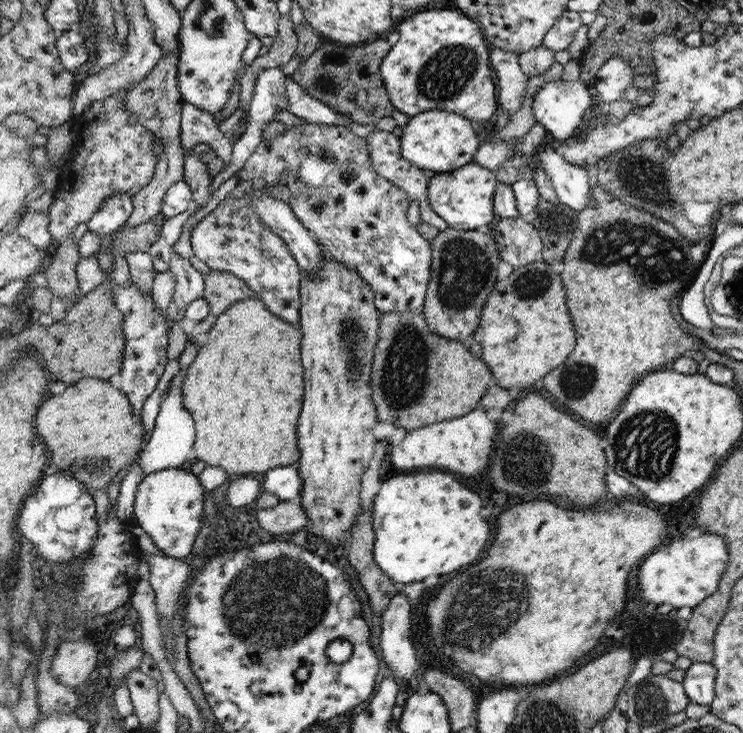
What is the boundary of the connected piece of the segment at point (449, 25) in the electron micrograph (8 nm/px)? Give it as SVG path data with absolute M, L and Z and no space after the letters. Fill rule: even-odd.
M432 10L402 20L396 30L400 32L400 40L383 60L380 73L388 94L392 96L392 104L400 112L409 117L428 110L453 112L467 117L472 122L483 124L493 118L496 112L496 86L492 70L488 66L488 46L484 44L482 32L478 32L476 21L471 17L462 18L462 14L454 10Z

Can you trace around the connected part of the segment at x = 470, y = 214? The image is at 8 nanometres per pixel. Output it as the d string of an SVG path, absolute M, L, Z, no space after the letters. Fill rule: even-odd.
M475 162L446 173L436 173L429 178L427 197L435 213L456 230L482 230L482 226L494 220L492 196L498 186L494 172L478 166Z

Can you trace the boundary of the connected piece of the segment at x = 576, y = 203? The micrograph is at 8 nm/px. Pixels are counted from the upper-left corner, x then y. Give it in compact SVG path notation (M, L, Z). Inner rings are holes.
M543 144L537 157L540 158L540 169L548 174L560 203L578 213L593 202L586 170L564 160L562 150L556 153L553 147Z

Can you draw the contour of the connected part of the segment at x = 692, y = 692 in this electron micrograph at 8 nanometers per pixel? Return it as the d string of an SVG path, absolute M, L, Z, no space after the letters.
M711 662L692 663L684 676L686 694L694 704L710 704L715 699L715 678L718 674Z

